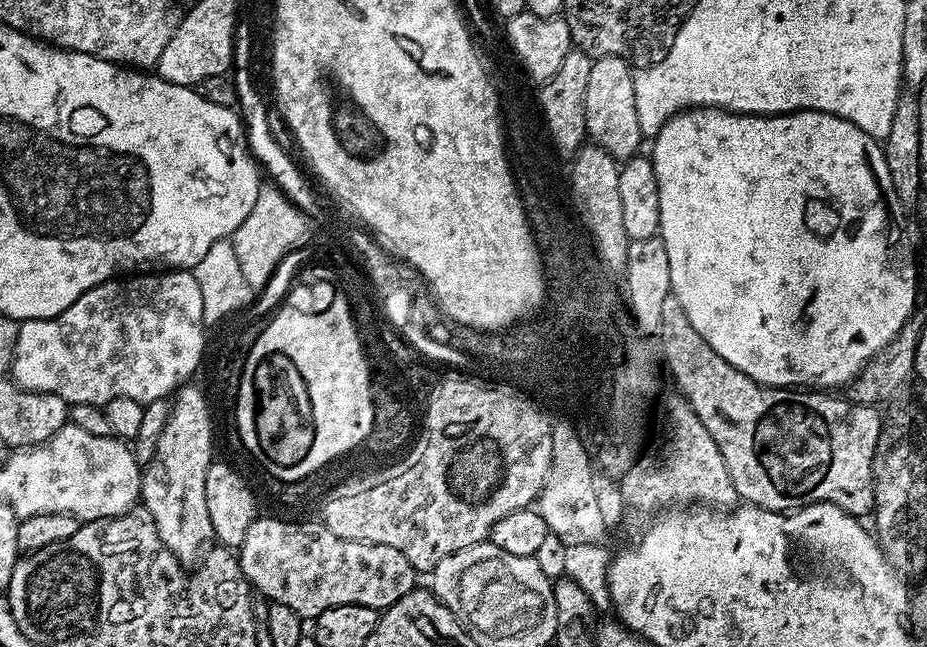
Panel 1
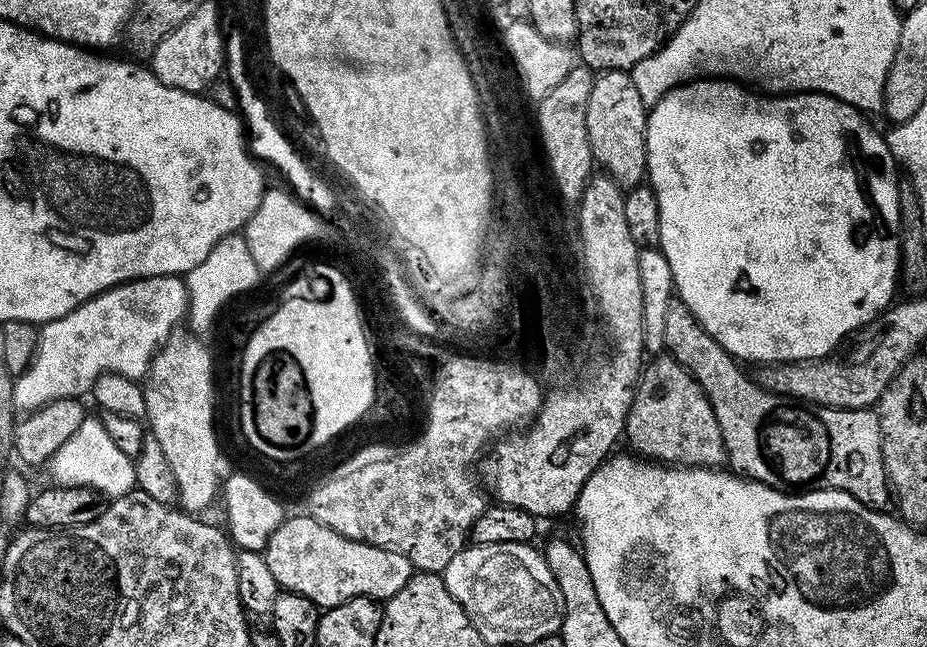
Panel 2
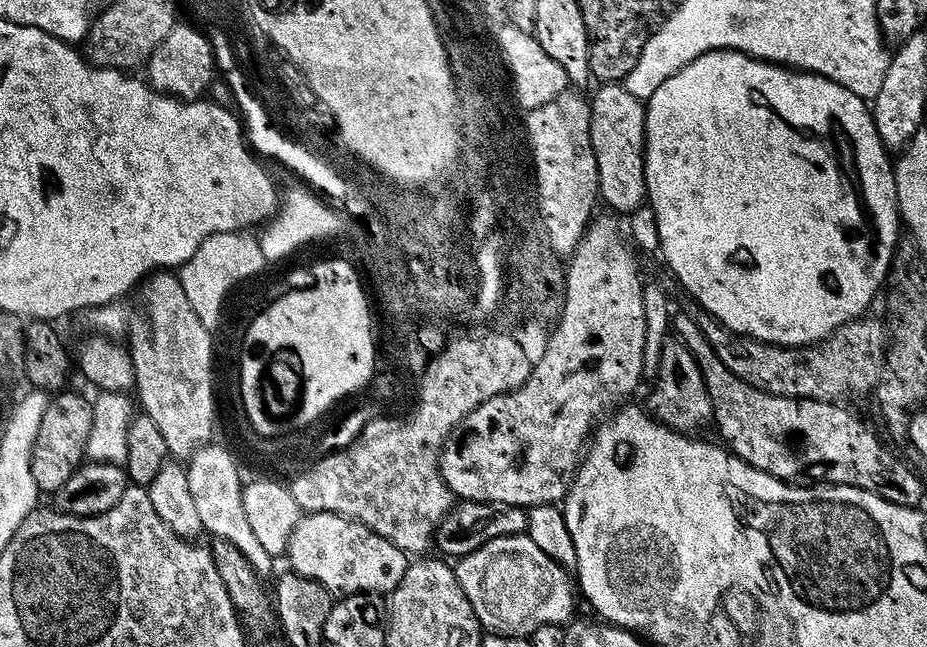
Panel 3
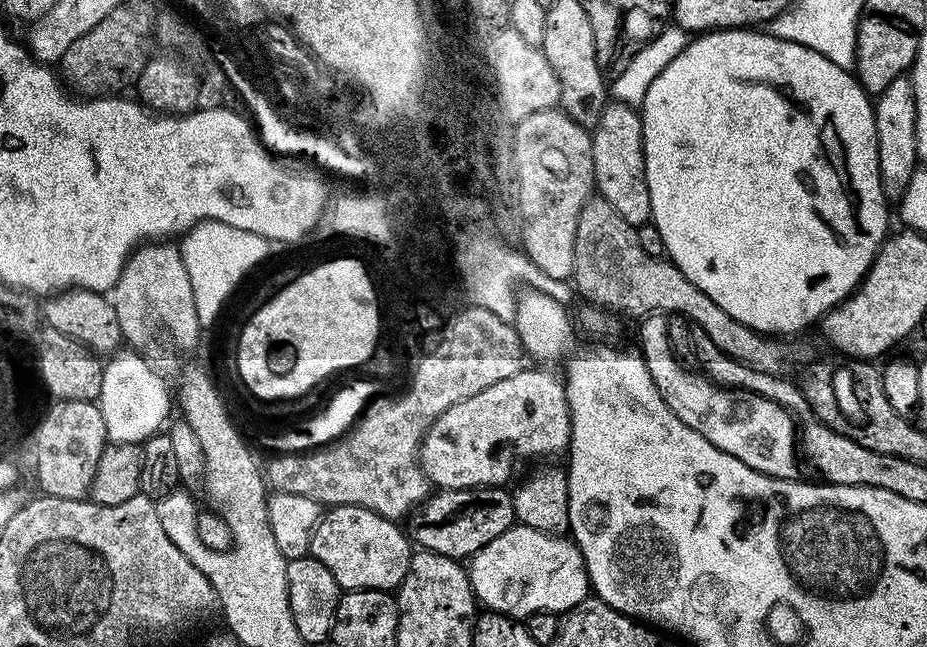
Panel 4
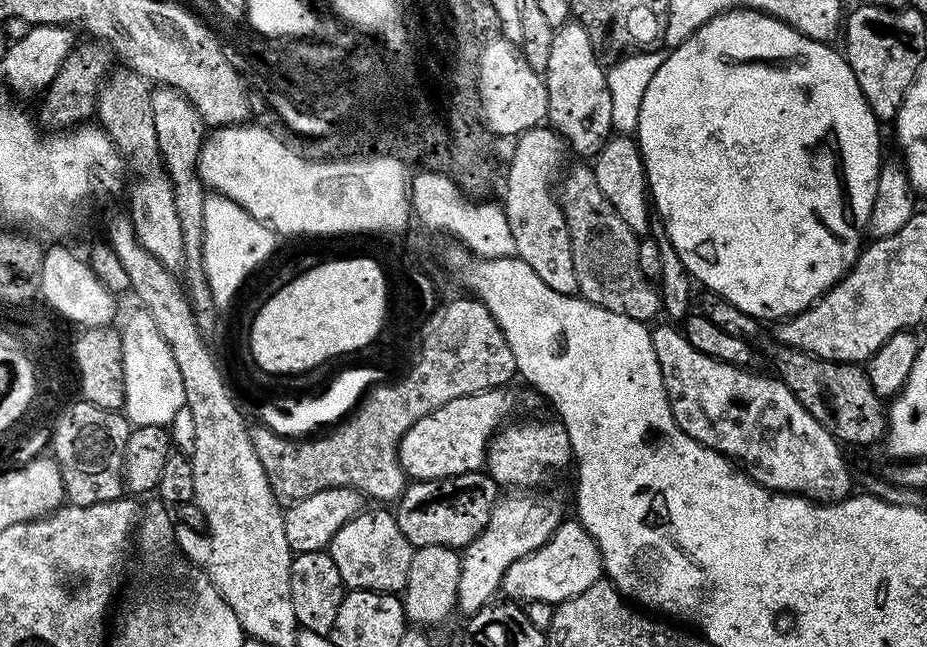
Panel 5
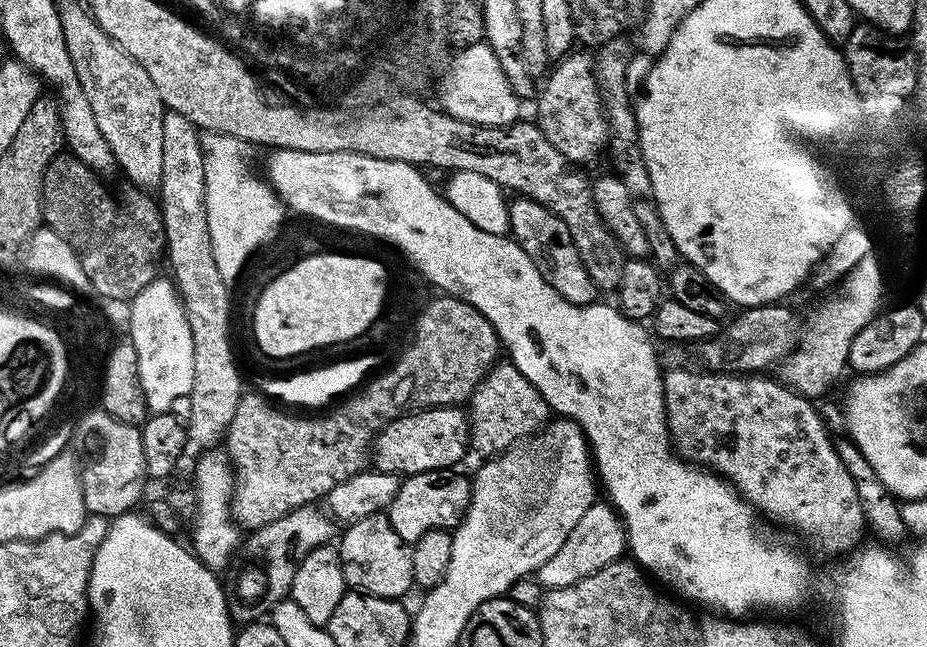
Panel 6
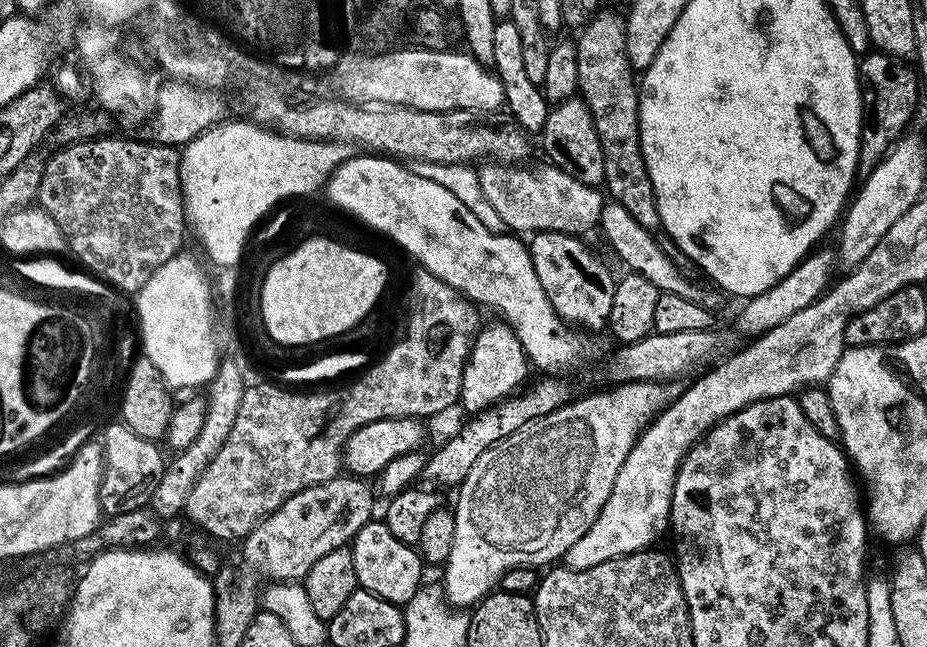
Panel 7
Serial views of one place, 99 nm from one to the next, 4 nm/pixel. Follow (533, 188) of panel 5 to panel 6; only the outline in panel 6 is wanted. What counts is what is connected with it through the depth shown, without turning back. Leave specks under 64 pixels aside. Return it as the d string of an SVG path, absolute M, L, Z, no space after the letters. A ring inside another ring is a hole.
M527 198L512 200L508 205L508 212L510 235L518 246L522 246L522 250L526 250L526 258L530 258L530 262L534 262L534 266L538 266L538 274L542 274L542 278L546 282L550 282L550 286L554 286L554 290L558 290L558 294L562 294L562 298L566 298L566 302L593 303L597 299L598 289L590 278L590 274L586 274L586 266L574 246L574 238L570 238L570 230L566 230L566 222L562 222L562 218L558 218L546 206Z

